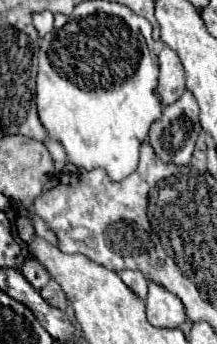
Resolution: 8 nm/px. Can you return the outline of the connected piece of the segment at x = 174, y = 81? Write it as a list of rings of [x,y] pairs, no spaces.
[[[166,46],[160,50],[158,62],[160,62],[160,76],[158,76],[156,92],[158,92],[160,104],[168,106],[168,104],[176,102],[182,96],[182,92],[186,90],[184,68],[182,68],[176,52]]]

